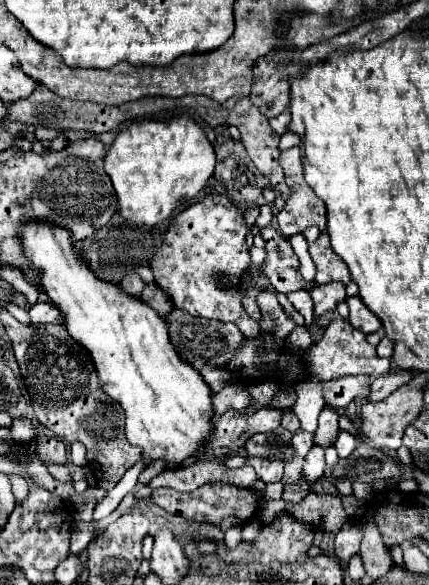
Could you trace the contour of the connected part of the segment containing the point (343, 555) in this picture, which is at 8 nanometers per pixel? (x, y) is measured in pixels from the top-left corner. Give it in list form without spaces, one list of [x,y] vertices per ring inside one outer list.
[[[347,523],[347,525],[335,535],[333,553],[335,553],[335,557],[337,557],[343,565],[347,565],[349,559],[351,559],[353,555],[357,555],[361,537],[363,537],[361,525],[355,525],[355,523]]]

